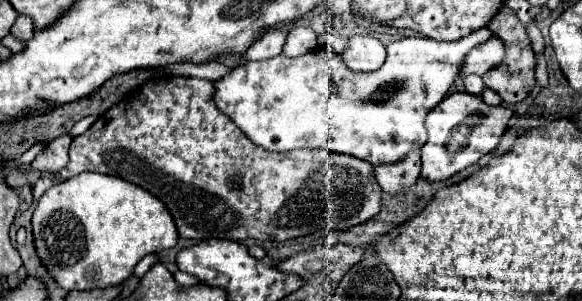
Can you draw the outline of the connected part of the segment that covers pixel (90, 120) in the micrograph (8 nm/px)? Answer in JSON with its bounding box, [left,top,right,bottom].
[68,116,97,137]

